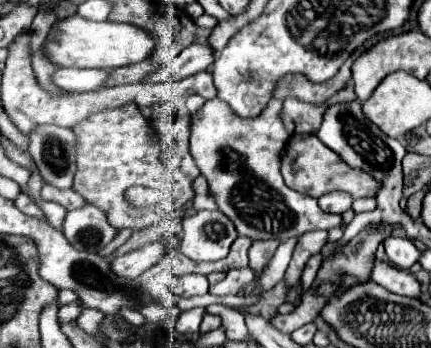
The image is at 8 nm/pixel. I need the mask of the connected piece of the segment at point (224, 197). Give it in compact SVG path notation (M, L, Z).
M211 99L193 117L191 123L191 155L199 171L207 177L209 189L215 193L219 209L233 221L239 235L249 239L287 241L317 229L343 227L343 217L325 213L315 197L297 193L283 183L279 173L279 153L289 133L281 119L281 99L271 99L257 119L241 119L223 99Z

